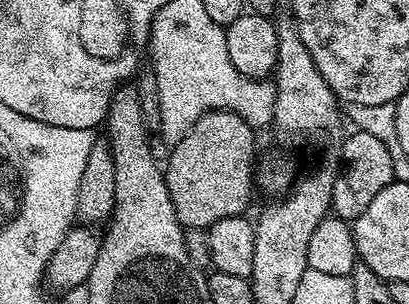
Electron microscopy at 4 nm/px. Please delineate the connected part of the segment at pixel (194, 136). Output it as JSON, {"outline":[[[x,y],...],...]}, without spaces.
{"outline":[[[210,111],[203,113],[194,123],[194,127],[182,139],[182,143],[171,146],[168,165],[163,166],[166,187],[170,191],[170,199],[174,203],[174,211],[178,215],[185,230],[208,230],[218,219],[230,219],[241,216],[244,208],[252,201],[252,185],[254,189],[254,170],[258,165],[256,157],[257,130],[251,129],[238,115],[230,111]]]}

